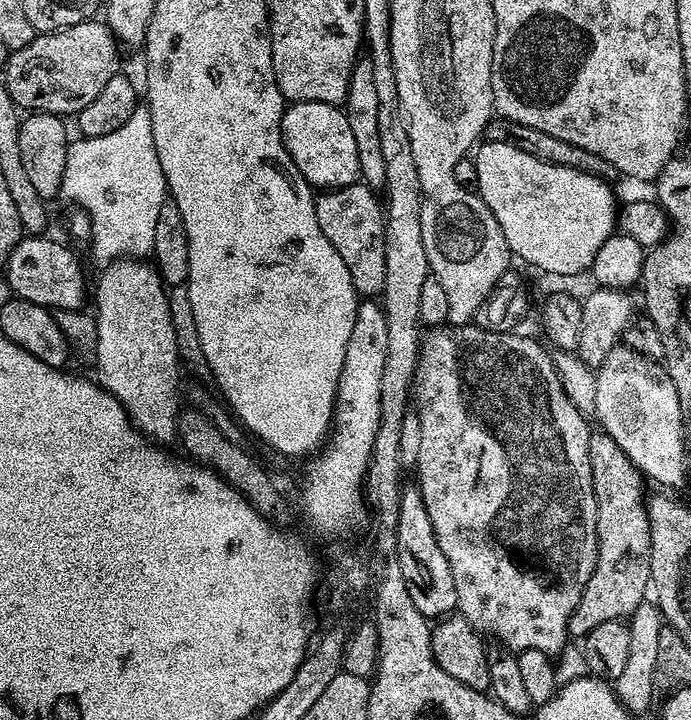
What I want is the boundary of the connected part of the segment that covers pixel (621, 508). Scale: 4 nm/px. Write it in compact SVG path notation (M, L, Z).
M602 430L593 431L590 438L590 464L592 477L594 478L594 498L598 502L598 526L596 527L596 537L598 538L598 550L596 551L596 565L594 566L594 574L590 574L590 582L586 582L586 586L582 590L582 598L578 602L578 606L574 610L574 614L568 620L569 633L586 634L590 630L594 630L594 626L602 626L602 622L610 622L611 620L627 621L634 614L634 610L638 610L638 606L645 603L646 596L644 591L649 591L652 583L652 575L650 574L650 526L648 525L648 509L646 507L646 491L644 492L644 484L646 485L643 473L630 462L628 456L620 446L609 435Z

